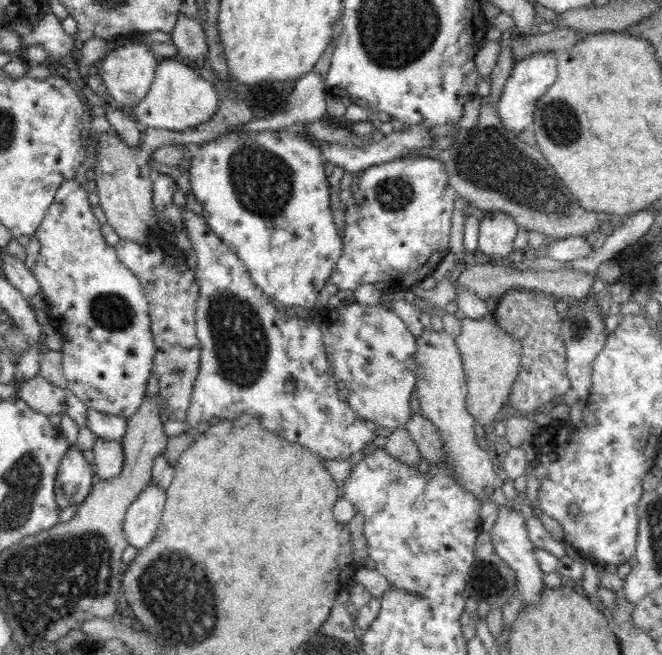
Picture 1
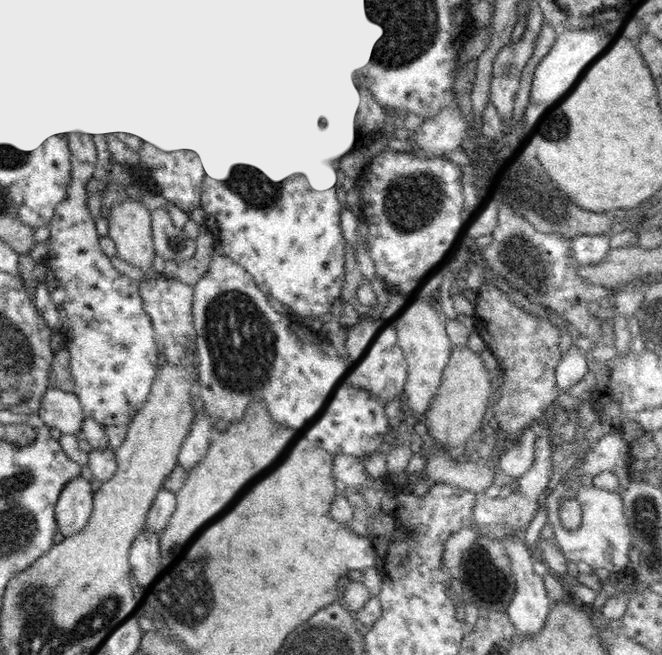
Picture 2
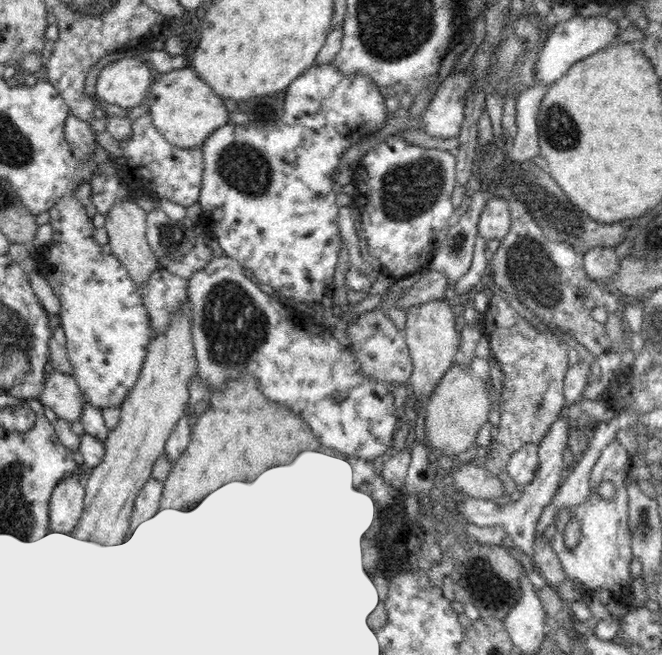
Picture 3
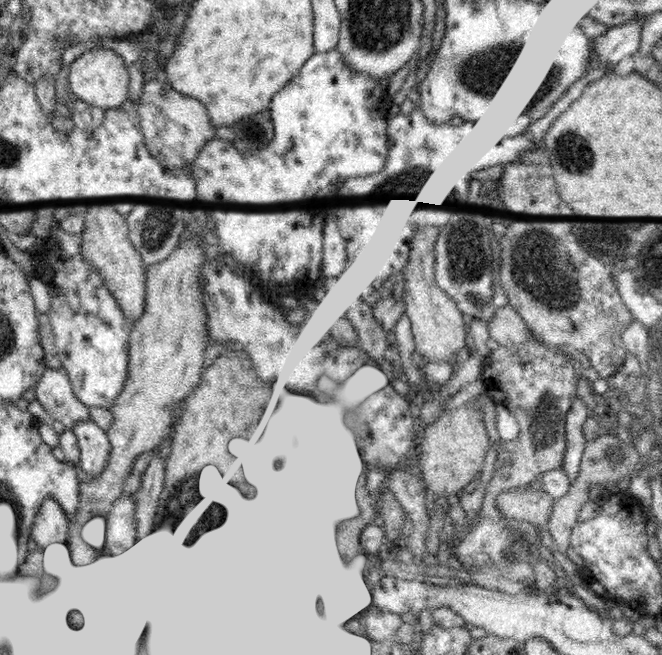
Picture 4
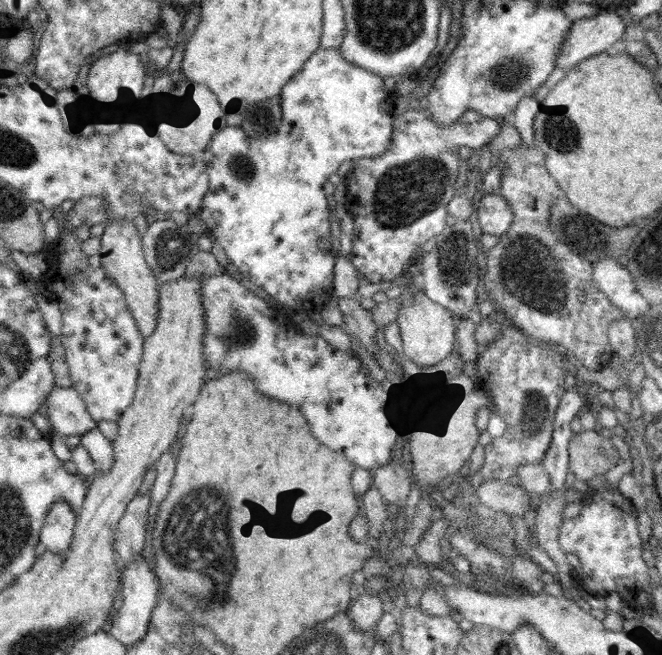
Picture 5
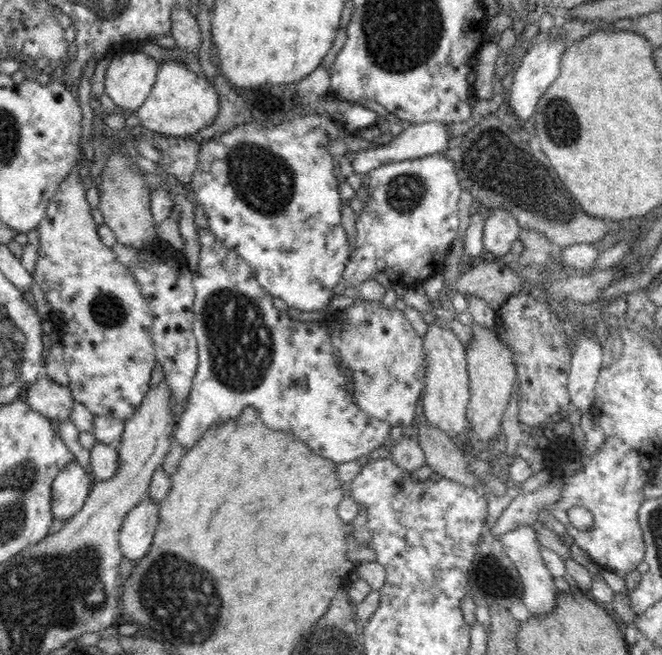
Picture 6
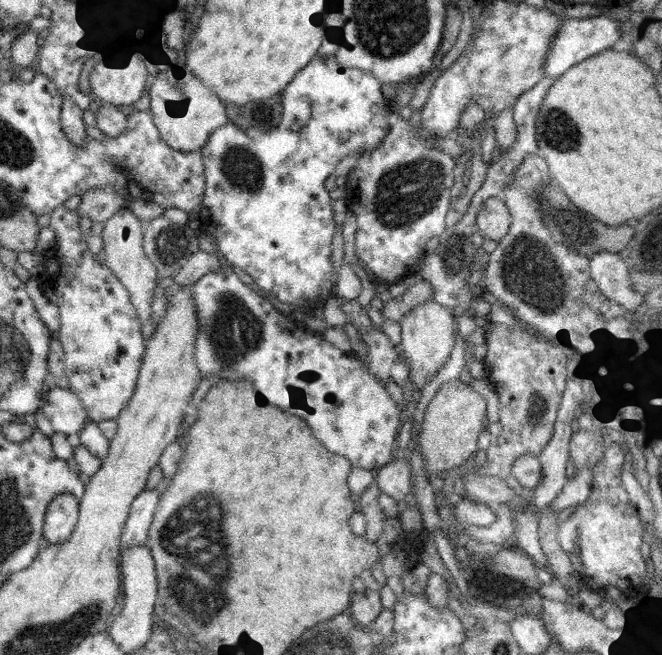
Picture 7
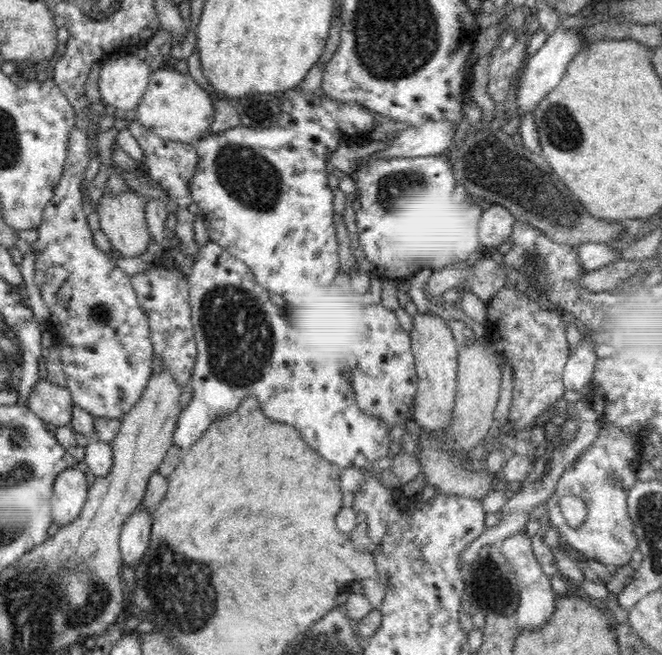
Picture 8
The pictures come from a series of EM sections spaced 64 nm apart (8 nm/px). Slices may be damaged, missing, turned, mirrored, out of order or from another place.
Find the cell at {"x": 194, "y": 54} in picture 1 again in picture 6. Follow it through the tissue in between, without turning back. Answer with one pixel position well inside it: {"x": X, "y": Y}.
{"x": 184, "y": 28}

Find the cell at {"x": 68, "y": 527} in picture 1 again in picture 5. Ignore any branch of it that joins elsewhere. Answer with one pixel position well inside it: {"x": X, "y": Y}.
{"x": 31, "y": 626}

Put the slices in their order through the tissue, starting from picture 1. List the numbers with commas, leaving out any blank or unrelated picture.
1, 6, 8, 2, 3, 7, 5, 4

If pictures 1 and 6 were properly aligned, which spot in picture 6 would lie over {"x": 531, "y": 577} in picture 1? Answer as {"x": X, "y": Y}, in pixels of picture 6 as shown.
{"x": 538, "y": 576}

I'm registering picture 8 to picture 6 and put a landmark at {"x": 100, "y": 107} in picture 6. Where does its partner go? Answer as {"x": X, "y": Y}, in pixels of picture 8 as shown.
{"x": 96, "y": 108}

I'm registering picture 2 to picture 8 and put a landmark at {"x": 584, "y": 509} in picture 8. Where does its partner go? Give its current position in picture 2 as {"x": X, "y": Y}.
{"x": 578, "y": 508}

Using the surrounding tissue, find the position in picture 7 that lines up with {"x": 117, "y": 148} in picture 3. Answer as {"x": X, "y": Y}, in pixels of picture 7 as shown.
{"x": 115, "y": 147}

